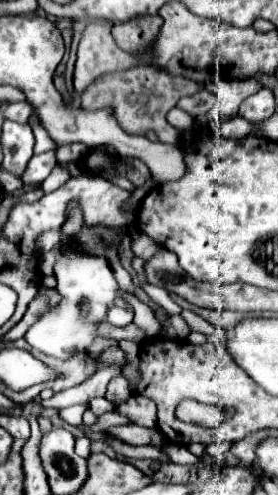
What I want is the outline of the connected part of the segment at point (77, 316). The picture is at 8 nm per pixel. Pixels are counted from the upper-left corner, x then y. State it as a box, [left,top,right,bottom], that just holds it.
[24,249,130,359]

